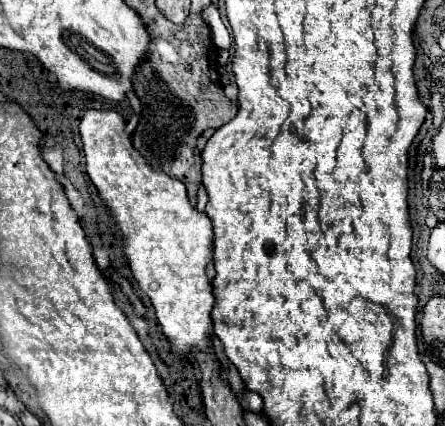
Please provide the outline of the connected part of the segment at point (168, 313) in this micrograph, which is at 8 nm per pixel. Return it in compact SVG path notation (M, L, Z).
M87 110L79 124L79 138L81 138L81 150L85 156L85 172L91 178L91 182L97 188L97 194L109 214L115 218L117 228L117 240L125 252L127 264L133 272L133 278L137 280L139 288L151 298L151 304L155 308L157 320L163 328L163 334L171 340L177 354L191 358L191 346L197 346L199 350L207 350L209 344L209 332L213 330L211 310L213 310L213 286L207 278L207 264L211 258L211 244L213 244L213 230L211 220L205 212L197 212L187 198L185 184L167 176L165 172L153 170L145 158L133 148L131 136L125 132L125 120L121 114L107 110Z

